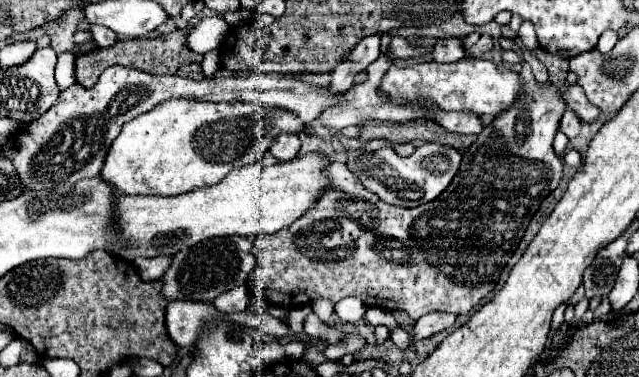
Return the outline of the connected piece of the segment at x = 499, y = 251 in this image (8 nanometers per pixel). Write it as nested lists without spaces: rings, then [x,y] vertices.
[[[523,63],[521,77],[525,87],[523,97],[519,97],[509,111],[483,127],[477,141],[463,153],[459,173],[451,185],[425,205],[415,209],[387,205],[375,197],[375,193],[367,191],[345,163],[331,163],[327,169],[333,179],[331,189],[291,227],[255,239],[253,255],[257,265],[253,275],[249,275],[251,291],[259,291],[267,301],[289,309],[297,307],[297,303],[307,305],[321,297],[333,303],[343,297],[361,297],[369,307],[405,311],[415,321],[431,311],[453,315],[469,313],[495,289],[503,267],[529,227],[527,219],[533,219],[543,199],[557,189],[563,177],[563,163],[553,151],[555,129],[559,129],[559,119],[565,111],[563,95],[551,83],[539,85],[527,63]]]

